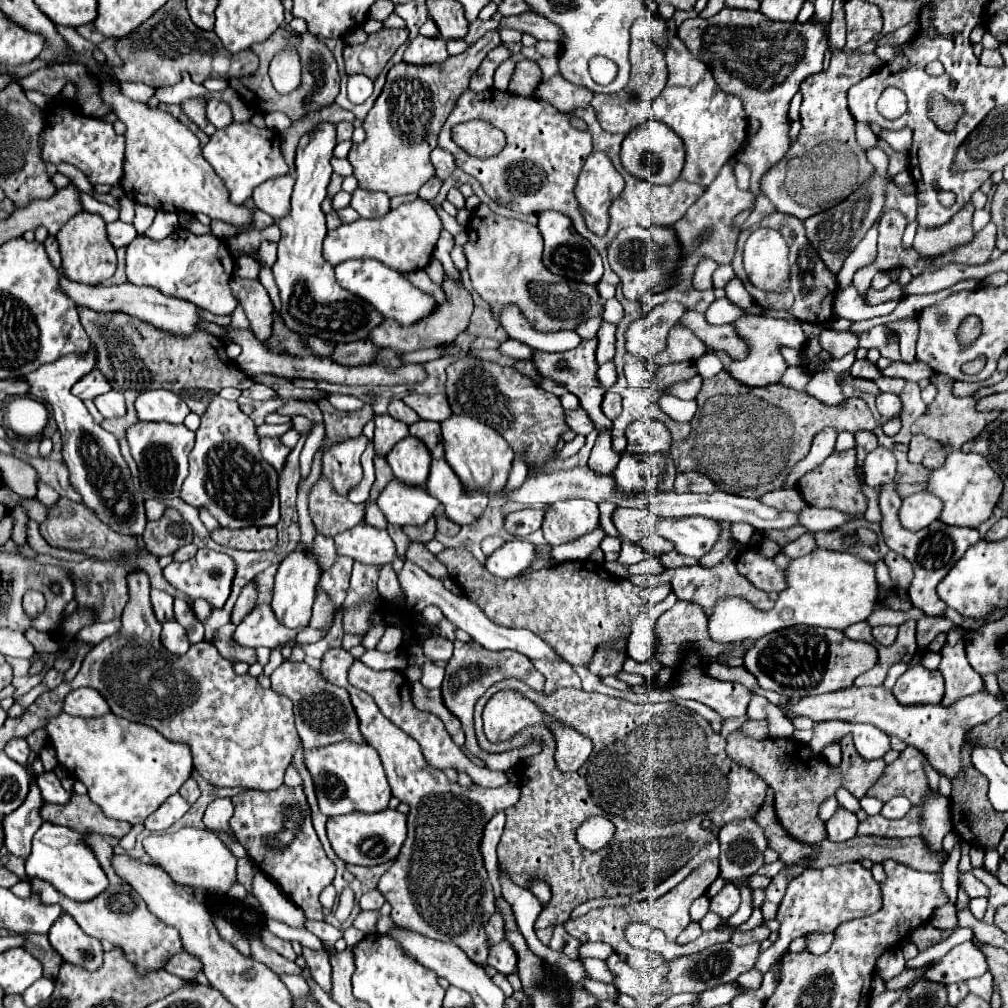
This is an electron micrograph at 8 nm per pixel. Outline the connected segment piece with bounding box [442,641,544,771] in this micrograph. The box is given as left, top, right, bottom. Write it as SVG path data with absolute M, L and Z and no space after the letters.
M454 641L454 655L446 667L446 677L442 683L442 701L448 707L448 711L460 719L462 729L466 733L466 749L468 753L472 753L474 757L482 759L486 763L488 769L492 771L506 771L510 767L516 765L516 761L520 761L520 757L532 757L536 755L542 747L540 745L526 745L522 749L512 749L506 753L486 753L476 745L476 737L474 737L474 721L472 721L472 713L474 713L474 705L480 699L480 695L484 695L484 691L494 685L500 679L506 677L520 677L522 681L526 681L528 685L532 685L532 689L542 691L544 685L544 675L540 671L534 669L534 665L530 663L530 659L518 651L488 651L482 645L476 643L460 643Z

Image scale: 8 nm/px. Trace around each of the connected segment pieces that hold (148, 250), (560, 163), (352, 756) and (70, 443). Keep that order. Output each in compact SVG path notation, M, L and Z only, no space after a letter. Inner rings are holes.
M176 229L162 241L136 237L126 251L126 277L134 285L148 285L164 295L194 303L214 315L230 315L238 305L230 291L234 259L226 245L212 235L192 235L186 229Z
M468 89L458 97L456 107L446 119L438 137L438 147L452 153L456 167L476 177L482 189L486 191L486 195L498 205L504 205L524 215L530 215L530 213L538 215L548 209L564 213L572 221L578 235L588 239L598 253L602 253L612 243L612 239L618 235L620 229L630 225L630 219L632 219L630 205L622 193L610 207L610 225L606 235L596 237L594 233L588 233L588 227L584 225L584 217L580 217L572 189L576 185L576 177L580 175L580 169L586 157L592 153L592 133L576 129L570 123L568 113L558 111L554 105L542 99L512 95L508 91L498 91L498 89L486 89L484 93L474 93ZM470 119L488 121L500 131L504 131L506 147L496 157L474 159L452 141L451 128Z
M336 743L336 745L328 745L326 749L306 751L306 765L316 783L320 811L326 817L346 815L352 811L378 813L388 807L390 785L386 781L386 773L378 751L368 743L364 745Z
M90 349L88 353L84 355L64 355L60 361L54 361L54 363L48 363L48 365L42 365L38 367L36 371L24 375L24 383L30 385L30 395L34 395L36 399L40 401L46 401L50 407L52 407L52 415L56 419L56 425L58 425L58 431L62 433L62 457L64 457L64 463L68 467L68 473L70 473L70 483L72 487L76 489L76 493L80 493L82 497L82 503L92 509L96 513L96 517L106 523L112 531L116 533L124 533L124 535L130 535L130 537L136 537L136 535L142 535L144 533L144 527L146 527L146 511L144 511L144 497L142 497L142 491L138 485L134 485L132 481L132 475L130 475L130 469L126 465L126 461L122 459L120 455L120 447L118 447L118 441L112 433L104 431L100 425L96 425L86 406L81 399L74 397L71 393L72 385L84 375L84 373L90 373L96 365L96 351Z

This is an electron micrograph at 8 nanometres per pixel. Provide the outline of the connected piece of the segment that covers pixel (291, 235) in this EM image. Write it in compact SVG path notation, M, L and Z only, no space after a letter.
M318 123L314 131L306 133L296 149L296 183L292 193L292 209L280 219L278 227L282 239L278 243L278 261L272 267L274 279L280 287L284 325L300 335L316 335L334 343L350 343L366 339L384 317L362 297L342 289L336 283L334 267L322 257L322 241L326 237L326 219L320 203L326 197L326 187L332 177L332 151L336 147L336 125Z

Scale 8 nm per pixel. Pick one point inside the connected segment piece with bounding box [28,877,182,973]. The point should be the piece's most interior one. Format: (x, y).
(119, 914)

